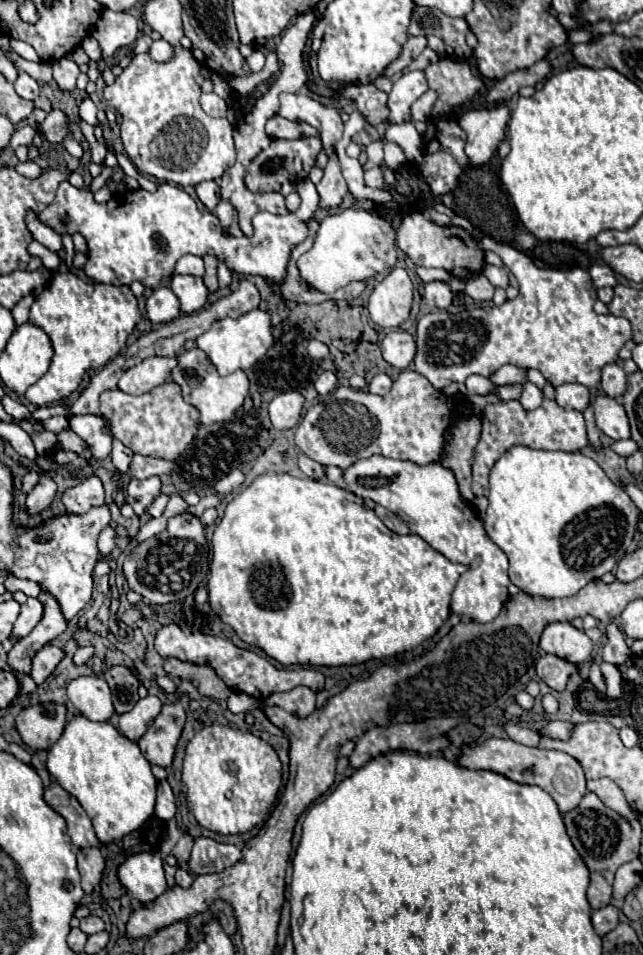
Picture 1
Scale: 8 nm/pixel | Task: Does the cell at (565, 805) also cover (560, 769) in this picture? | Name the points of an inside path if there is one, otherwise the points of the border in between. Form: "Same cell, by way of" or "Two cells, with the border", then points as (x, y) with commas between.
Same cell, by way of (565, 804)

